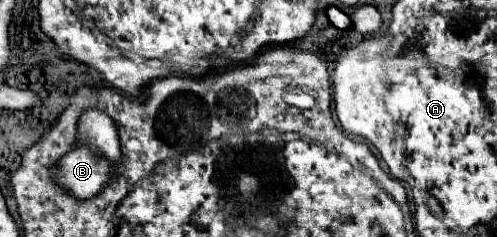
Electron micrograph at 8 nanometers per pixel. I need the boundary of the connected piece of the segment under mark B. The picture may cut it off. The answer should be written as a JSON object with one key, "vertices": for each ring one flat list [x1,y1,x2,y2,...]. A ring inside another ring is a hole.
{"vertices":[[88,108,82,116,80,116,80,124,78,124,78,132,80,132,80,146,76,150,72,150,68,156,64,156,58,166,52,170,56,176,56,182,70,190,76,198,86,200,96,196,104,184,112,178,112,166,122,160,122,152,118,146,118,130,116,124,112,122,112,118,96,108]]}

